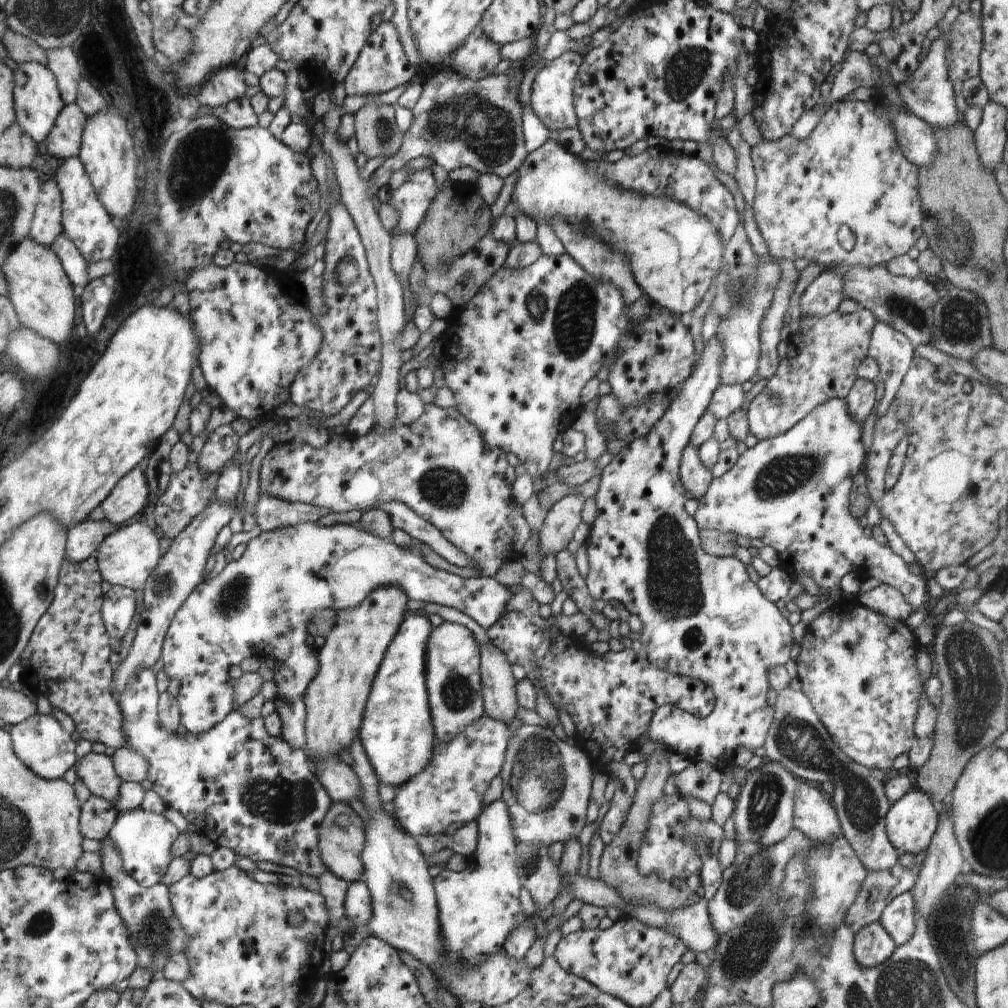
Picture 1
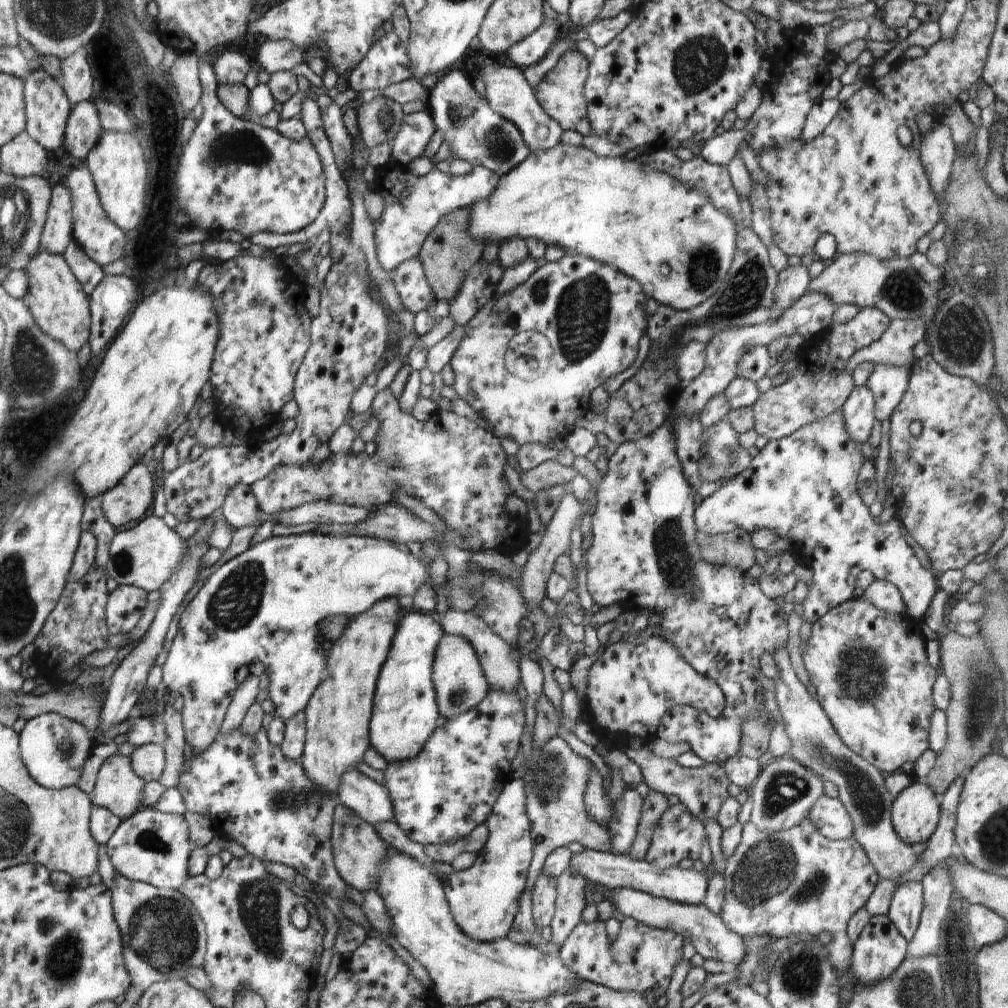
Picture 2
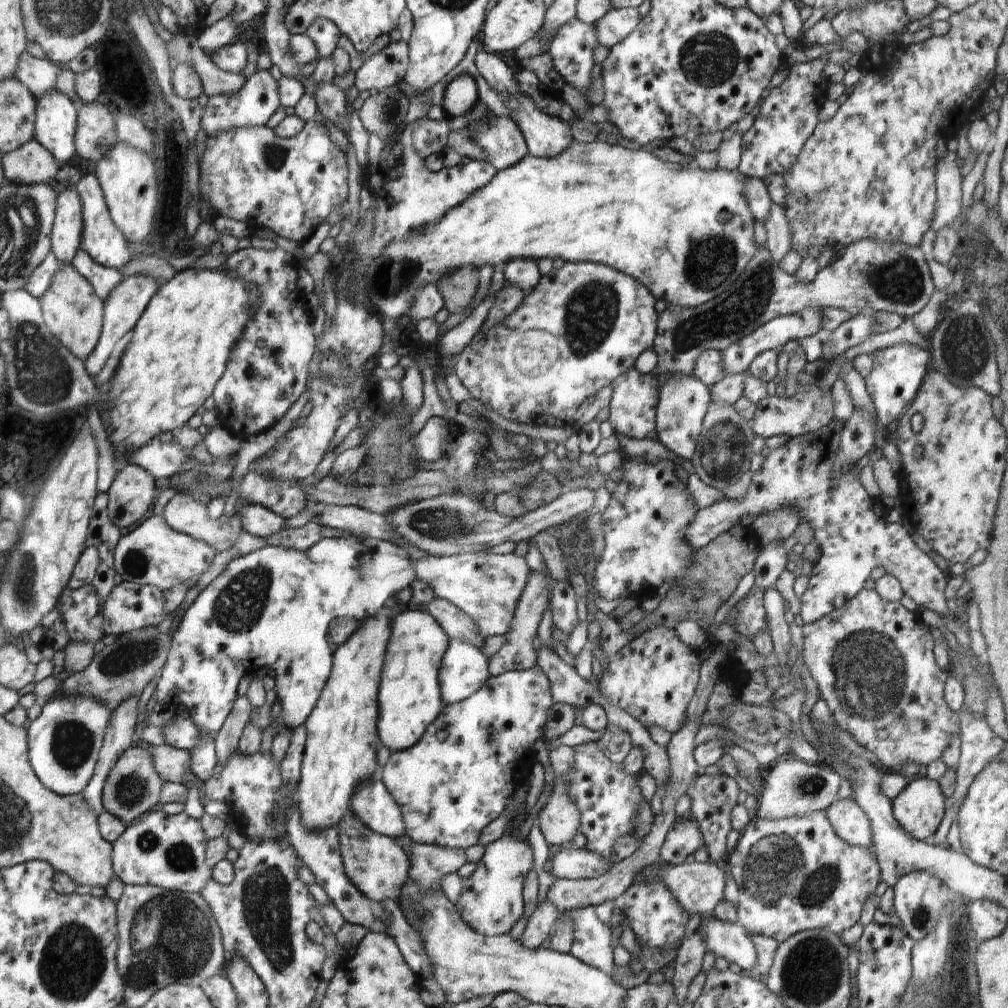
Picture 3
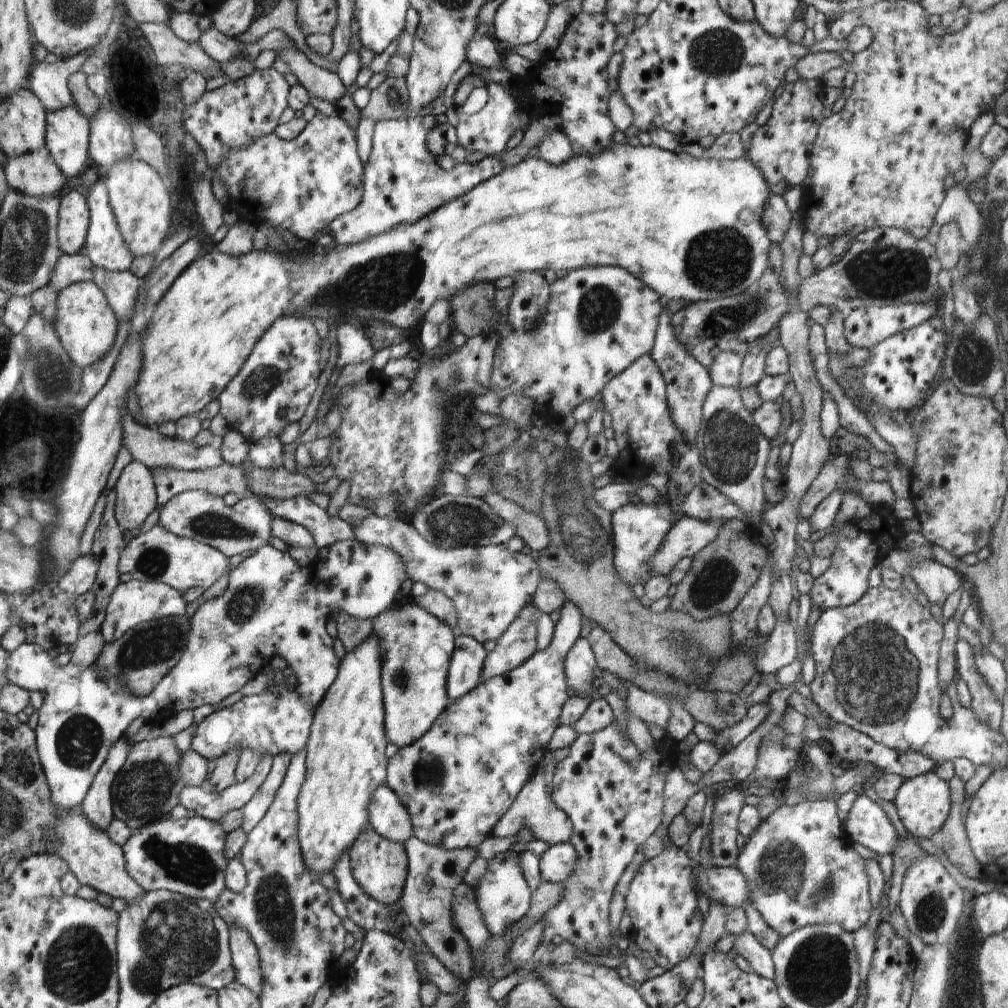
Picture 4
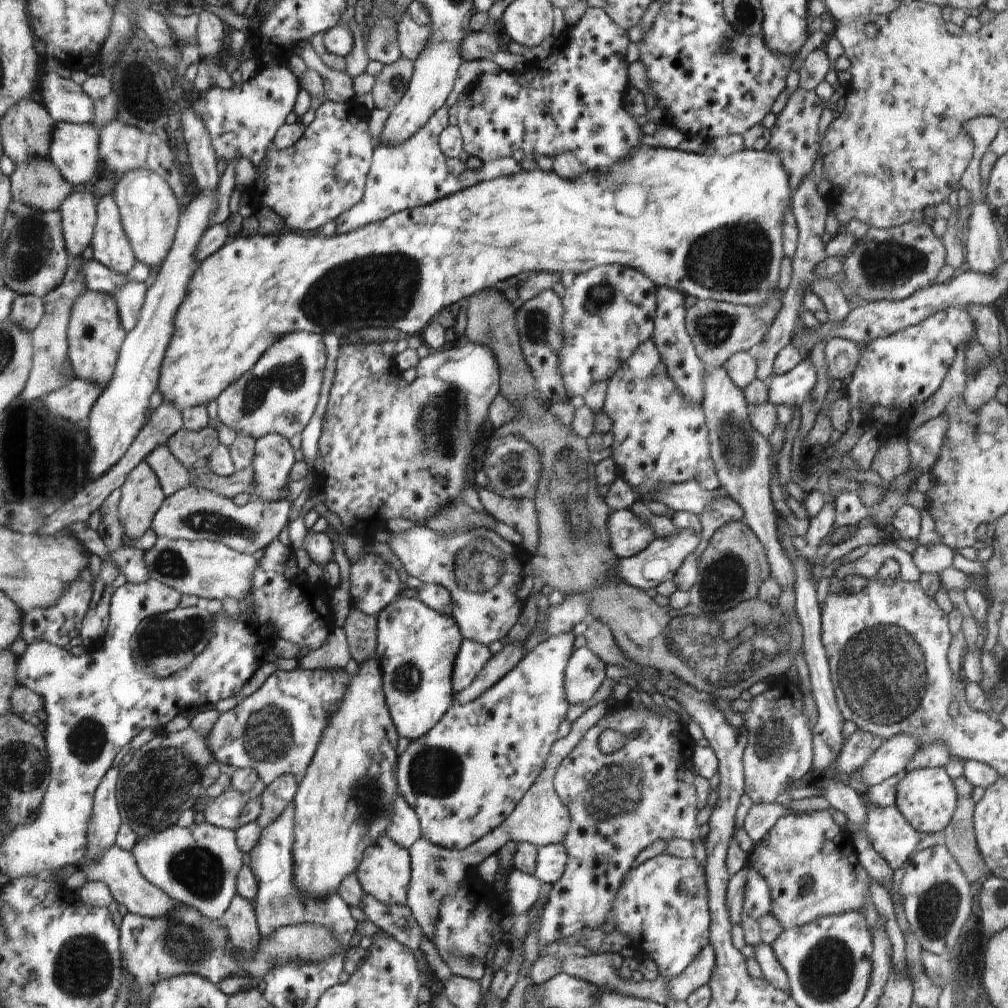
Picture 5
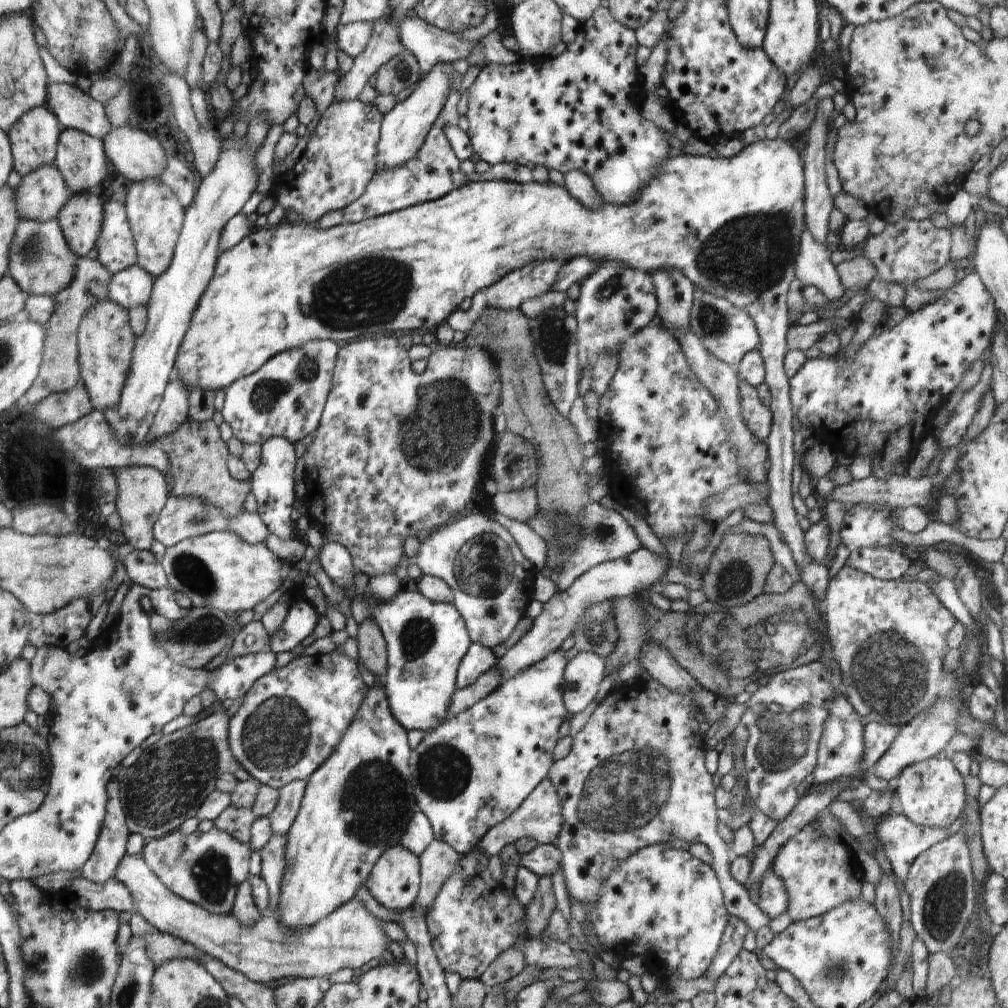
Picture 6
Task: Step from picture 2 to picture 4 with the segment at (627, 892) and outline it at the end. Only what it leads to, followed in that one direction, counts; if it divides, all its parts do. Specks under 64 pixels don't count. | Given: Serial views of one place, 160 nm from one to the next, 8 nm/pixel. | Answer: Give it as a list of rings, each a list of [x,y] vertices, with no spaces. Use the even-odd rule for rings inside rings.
[[[748,929],[734,937],[733,948],[742,958],[746,958],[746,962],[750,964],[750,972],[767,979],[773,978],[774,965],[771,952],[756,940]]]

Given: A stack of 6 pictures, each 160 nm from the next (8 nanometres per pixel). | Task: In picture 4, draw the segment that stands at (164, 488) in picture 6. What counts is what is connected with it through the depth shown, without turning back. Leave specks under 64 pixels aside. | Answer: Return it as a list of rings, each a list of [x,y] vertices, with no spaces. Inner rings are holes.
[[[131,461],[120,474],[113,489],[116,493],[115,519],[119,526],[125,530],[139,529],[148,515],[158,507],[158,490],[154,490],[154,473],[140,461]]]

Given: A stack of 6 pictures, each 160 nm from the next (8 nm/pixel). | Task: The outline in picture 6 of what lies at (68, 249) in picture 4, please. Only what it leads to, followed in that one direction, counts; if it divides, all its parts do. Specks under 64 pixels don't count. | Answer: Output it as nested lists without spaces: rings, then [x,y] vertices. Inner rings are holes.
[[[86,191],[72,194],[62,208],[57,220],[76,256],[86,257],[97,246],[105,207],[96,195]]]

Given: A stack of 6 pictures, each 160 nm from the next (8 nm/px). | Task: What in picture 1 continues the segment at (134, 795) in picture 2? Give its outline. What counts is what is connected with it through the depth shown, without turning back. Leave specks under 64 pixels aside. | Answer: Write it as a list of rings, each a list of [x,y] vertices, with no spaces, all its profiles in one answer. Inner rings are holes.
[[[86,754],[84,758],[80,758],[80,764],[76,764],[76,774],[78,776],[75,778],[80,778],[82,782],[86,785],[86,788],[90,790],[93,796],[98,796],[98,798],[104,798],[108,800],[110,804],[112,802],[118,802],[120,798],[120,788],[122,788],[122,778],[116,774],[114,760],[106,754]]]

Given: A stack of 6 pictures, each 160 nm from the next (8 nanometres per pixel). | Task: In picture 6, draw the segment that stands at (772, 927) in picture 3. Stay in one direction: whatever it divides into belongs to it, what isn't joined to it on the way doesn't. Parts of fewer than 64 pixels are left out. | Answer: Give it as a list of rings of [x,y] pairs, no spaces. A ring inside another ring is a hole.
[[[815,821],[788,839],[774,857],[772,872],[783,881],[788,893],[787,915],[794,921],[822,916],[843,902],[862,897],[868,903],[875,901],[875,884],[865,880],[862,864],[844,843],[844,840],[828,838],[817,829]]]

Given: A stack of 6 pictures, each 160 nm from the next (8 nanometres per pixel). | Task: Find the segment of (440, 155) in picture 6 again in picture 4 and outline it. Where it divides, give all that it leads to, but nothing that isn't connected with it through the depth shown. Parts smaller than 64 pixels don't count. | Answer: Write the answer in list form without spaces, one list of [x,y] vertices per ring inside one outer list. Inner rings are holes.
[[[416,114],[407,118],[388,119],[376,123],[372,134],[372,150],[368,161],[363,164],[363,195],[360,204],[354,210],[337,216],[329,224],[329,233],[337,246],[357,245],[372,237],[389,233],[401,224],[412,224],[423,216],[428,216],[443,204],[470,192],[481,182],[496,176],[504,168],[498,157],[488,156],[476,164],[465,161],[454,165],[450,170],[440,168],[437,157],[430,152],[427,145],[428,133],[436,125],[436,118],[432,114],[426,116]]]

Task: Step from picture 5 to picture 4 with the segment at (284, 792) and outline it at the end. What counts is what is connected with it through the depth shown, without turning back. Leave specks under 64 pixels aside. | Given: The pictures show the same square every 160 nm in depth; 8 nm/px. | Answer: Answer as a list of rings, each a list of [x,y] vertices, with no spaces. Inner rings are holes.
[[[279,752],[273,756],[273,763],[268,776],[263,780],[256,794],[241,806],[241,823],[239,828],[248,834],[262,820],[269,806],[273,803],[278,788],[285,779],[291,756],[287,752]]]

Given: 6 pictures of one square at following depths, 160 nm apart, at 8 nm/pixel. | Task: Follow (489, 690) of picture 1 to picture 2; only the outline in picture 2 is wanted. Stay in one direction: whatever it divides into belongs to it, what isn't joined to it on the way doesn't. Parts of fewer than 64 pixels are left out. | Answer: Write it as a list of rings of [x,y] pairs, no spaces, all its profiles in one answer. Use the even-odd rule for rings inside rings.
[[[448,608],[446,612],[441,614],[439,620],[436,620],[444,633],[462,636],[474,648],[478,661],[482,664],[482,668],[484,668],[484,676],[486,676],[489,689],[500,690],[500,692],[504,692],[504,690],[506,692],[516,691],[516,685],[521,677],[519,670],[519,648],[506,644],[500,636],[494,634],[488,628],[480,619],[480,616],[476,616],[472,611],[461,612],[460,610]]]

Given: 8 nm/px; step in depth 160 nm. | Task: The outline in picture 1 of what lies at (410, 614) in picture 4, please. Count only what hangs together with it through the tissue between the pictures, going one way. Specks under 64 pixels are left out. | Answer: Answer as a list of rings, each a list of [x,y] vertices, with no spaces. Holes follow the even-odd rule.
[[[406,615],[380,664],[362,716],[360,743],[377,780],[394,788],[412,780],[432,760],[435,737],[426,689],[426,648],[432,630],[429,618]]]

